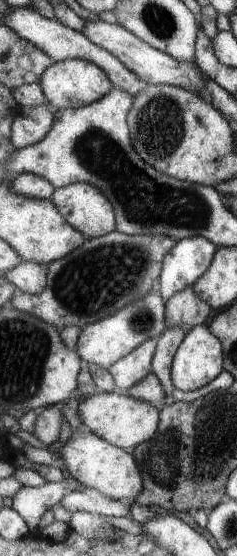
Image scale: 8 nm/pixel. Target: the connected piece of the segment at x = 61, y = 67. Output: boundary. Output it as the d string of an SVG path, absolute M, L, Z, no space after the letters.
M82 59L54 61L41 74L38 84L45 96L47 106L52 110L75 109L97 101L100 97L104 97L112 86L109 77L101 67L97 67L94 63L86 62Z

